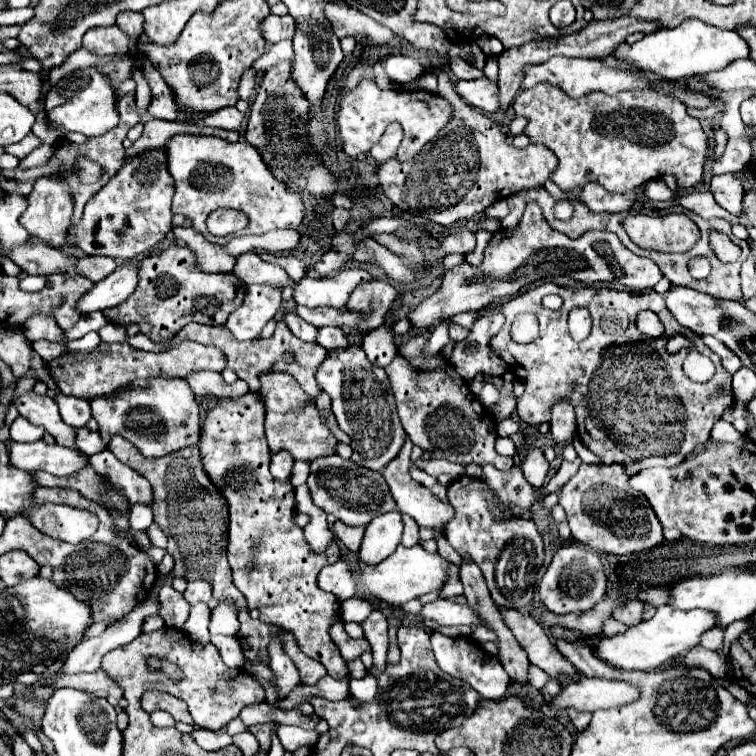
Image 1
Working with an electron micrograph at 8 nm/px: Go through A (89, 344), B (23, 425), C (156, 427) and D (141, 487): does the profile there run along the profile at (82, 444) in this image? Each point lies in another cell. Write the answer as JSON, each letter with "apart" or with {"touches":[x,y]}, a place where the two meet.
{"A":"apart","B":"apart","C":{"touches":[101,438]},"D":{"touches":[97,452]}}

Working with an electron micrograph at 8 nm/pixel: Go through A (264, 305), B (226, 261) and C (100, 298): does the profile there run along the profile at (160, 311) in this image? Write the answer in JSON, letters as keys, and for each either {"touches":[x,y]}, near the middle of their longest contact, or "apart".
{"A":{"touches":[239,306]},"B":{"touches":[201,270]},"C":{"touches":[133,290]}}

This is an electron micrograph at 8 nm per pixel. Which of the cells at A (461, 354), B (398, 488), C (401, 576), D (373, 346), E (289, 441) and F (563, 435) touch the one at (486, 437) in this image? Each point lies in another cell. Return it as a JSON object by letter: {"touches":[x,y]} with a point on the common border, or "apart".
{"A":{"touches":[456,372]},"B":{"touches":[411,440]},"C":"apart","D":{"touches":[392,359]},"E":"apart","F":"apart"}

